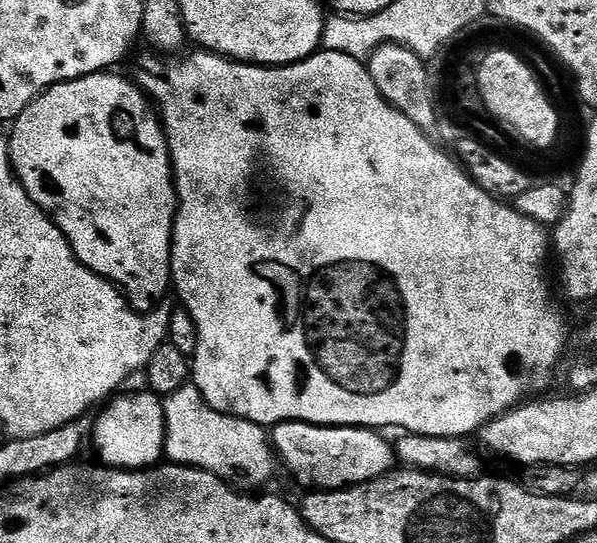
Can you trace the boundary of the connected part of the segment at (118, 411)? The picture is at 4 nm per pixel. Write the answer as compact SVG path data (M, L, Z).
M142 392L131 393L128 397L119 395L108 400L111 402L103 414L94 420L93 445L95 441L95 453L103 460L100 462L104 466L138 471L158 466L164 460L165 446L169 441L169 421L165 416L165 405L159 394Z

